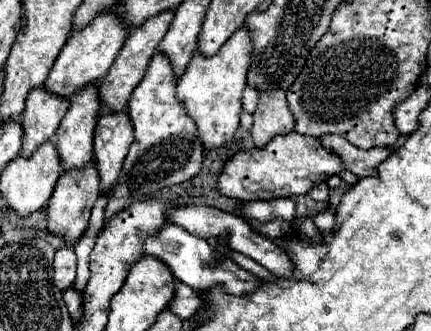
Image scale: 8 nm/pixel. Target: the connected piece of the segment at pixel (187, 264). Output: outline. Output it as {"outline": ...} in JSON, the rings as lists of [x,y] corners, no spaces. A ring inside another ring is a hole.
{"outline":[[[172,222],[166,224],[164,228],[160,228],[160,232],[156,236],[152,236],[150,240],[144,242],[144,252],[148,256],[154,256],[154,258],[162,260],[170,268],[170,272],[174,274],[174,278],[178,278],[180,282],[188,284],[194,290],[206,292],[208,288],[224,286],[224,290],[228,294],[248,296],[256,288],[260,288],[264,284],[258,276],[254,276],[252,272],[240,268],[236,262],[232,262],[228,258],[216,258],[212,246],[206,240],[192,236],[190,232],[186,232],[184,228],[180,228],[180,226],[172,224]]]}

